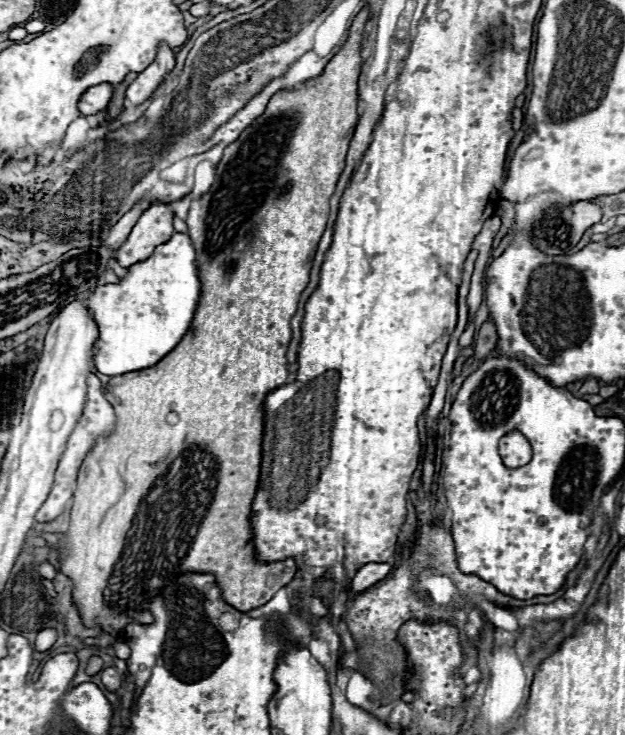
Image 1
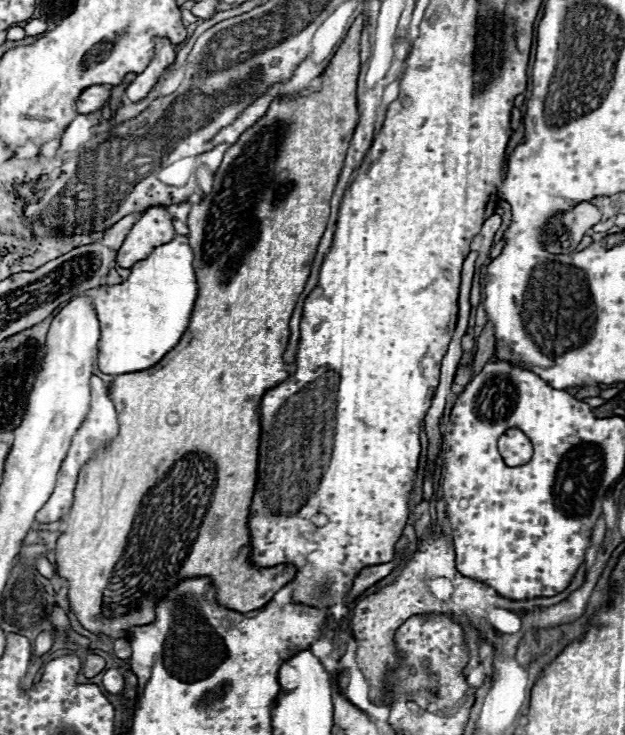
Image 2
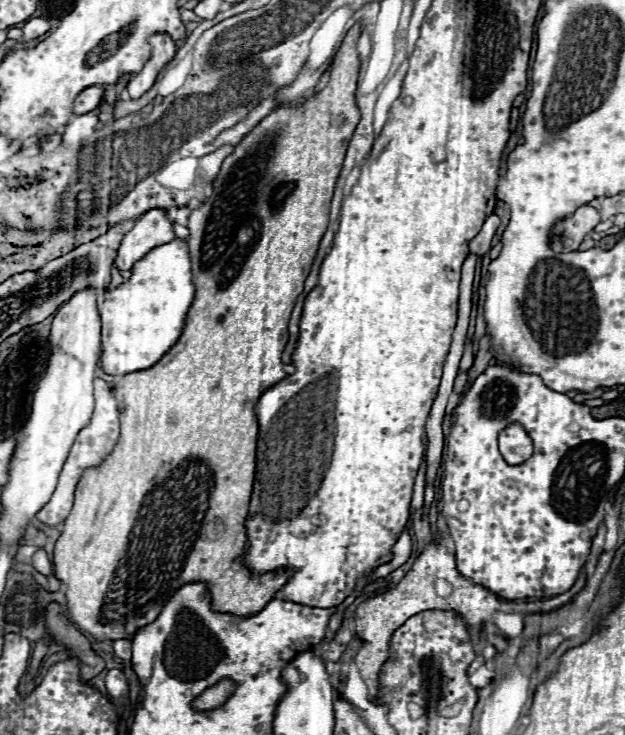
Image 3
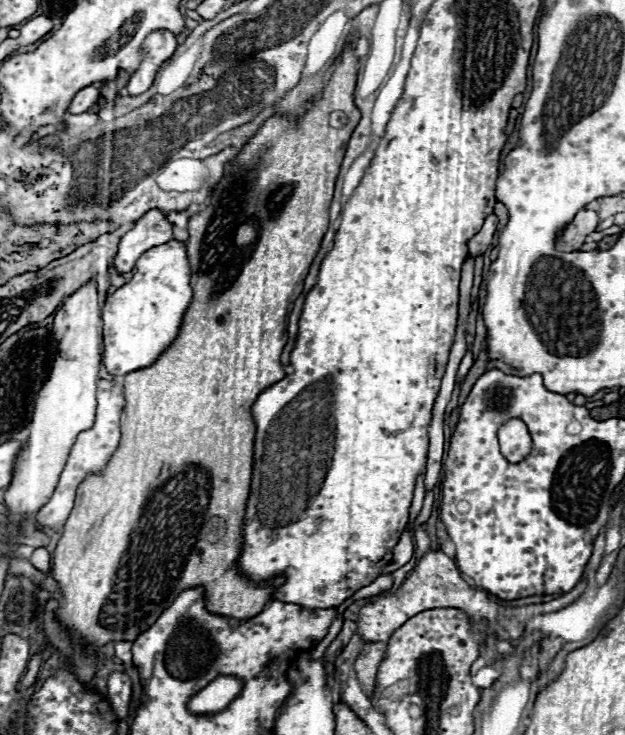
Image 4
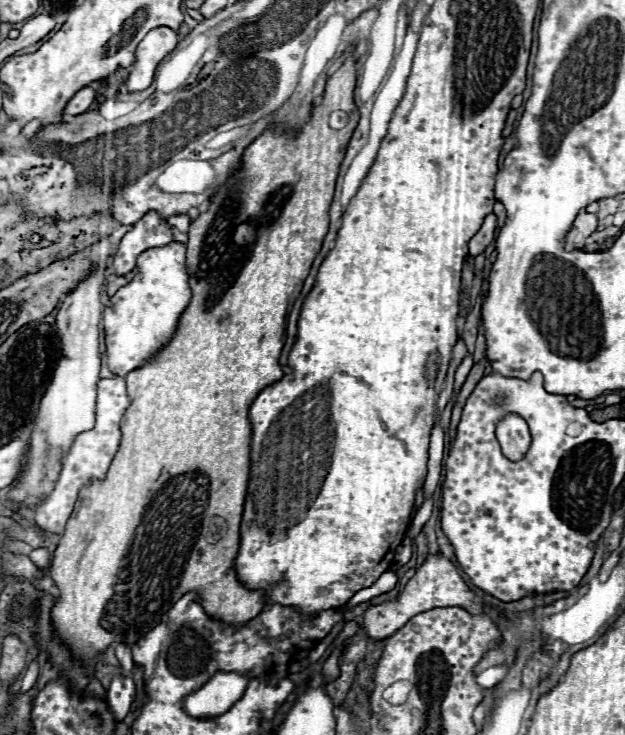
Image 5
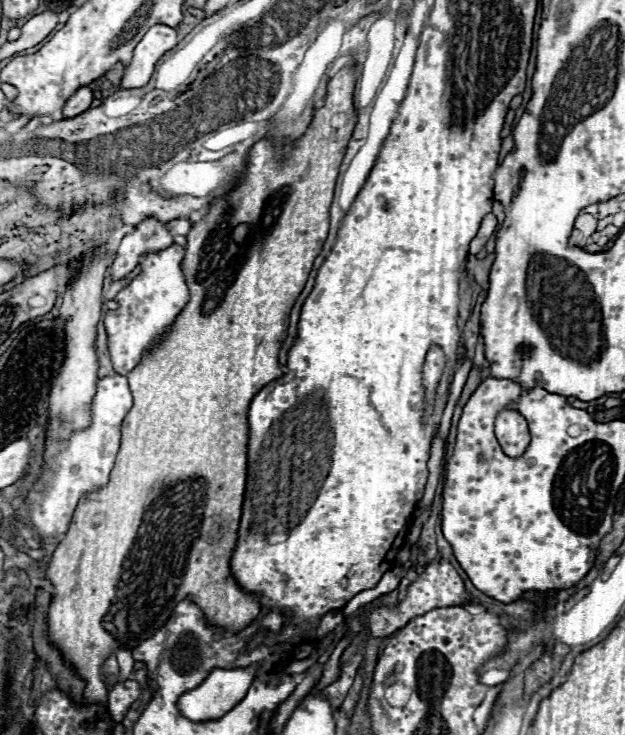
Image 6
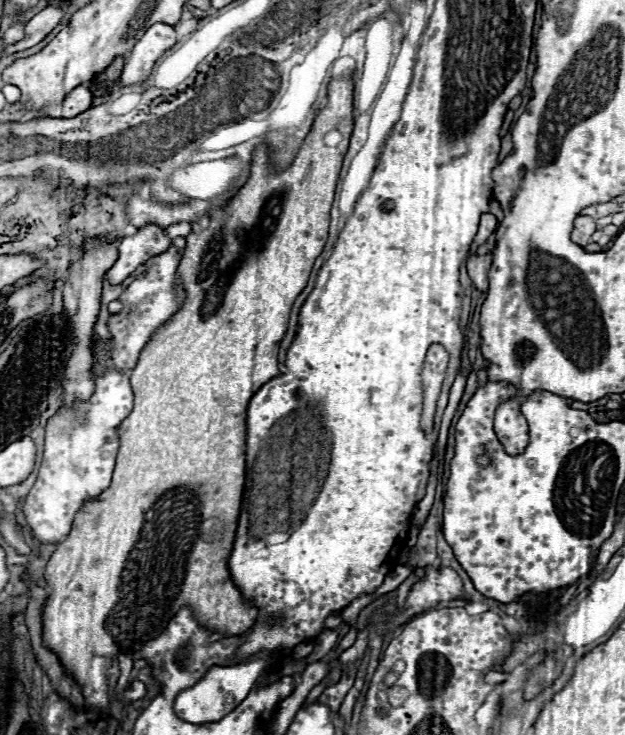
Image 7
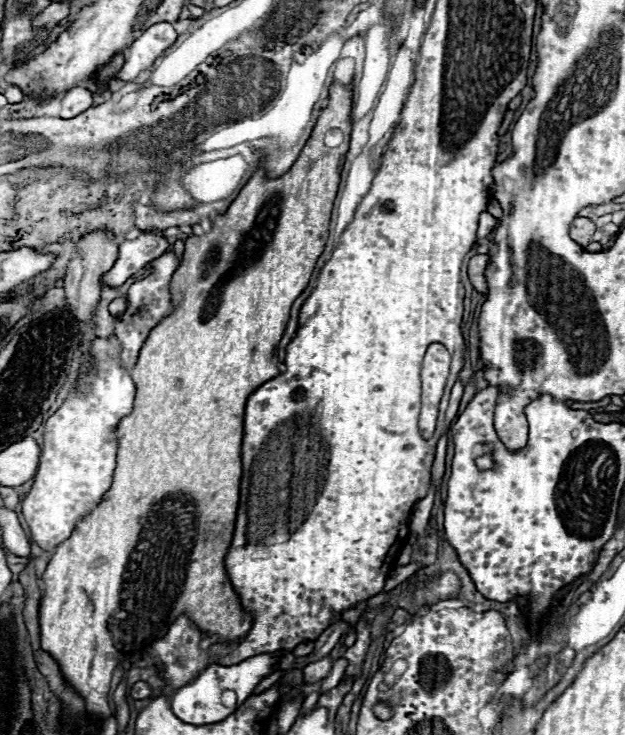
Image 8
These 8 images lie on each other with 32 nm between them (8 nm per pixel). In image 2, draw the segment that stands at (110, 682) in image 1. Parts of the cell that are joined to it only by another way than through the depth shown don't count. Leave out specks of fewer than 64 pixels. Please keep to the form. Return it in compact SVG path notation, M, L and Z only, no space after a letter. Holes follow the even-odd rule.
M116 668L104 670L102 682L104 682L104 688L106 688L110 694L120 694L122 688L124 688L124 678L122 678L122 674L120 674Z

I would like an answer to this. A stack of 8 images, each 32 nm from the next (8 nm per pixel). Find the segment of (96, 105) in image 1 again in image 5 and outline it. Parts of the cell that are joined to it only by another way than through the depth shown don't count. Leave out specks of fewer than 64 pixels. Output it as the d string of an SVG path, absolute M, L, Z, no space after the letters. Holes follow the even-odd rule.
M86 86L86 88L78 90L72 96L72 100L68 102L68 106L66 106L64 112L66 114L82 114L82 112L88 112L88 108L94 104L94 100L96 100L96 90L90 88L90 86Z

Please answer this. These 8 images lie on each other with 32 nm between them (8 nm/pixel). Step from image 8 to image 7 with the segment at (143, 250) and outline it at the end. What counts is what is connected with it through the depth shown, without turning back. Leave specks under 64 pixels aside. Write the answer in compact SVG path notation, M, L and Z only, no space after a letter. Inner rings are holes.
M146 224L146 226L138 228L138 232L134 236L122 238L122 242L118 246L118 260L106 272L108 282L120 284L138 266L142 266L150 256L154 256L158 252L164 252L170 246L172 246L172 240L162 226Z

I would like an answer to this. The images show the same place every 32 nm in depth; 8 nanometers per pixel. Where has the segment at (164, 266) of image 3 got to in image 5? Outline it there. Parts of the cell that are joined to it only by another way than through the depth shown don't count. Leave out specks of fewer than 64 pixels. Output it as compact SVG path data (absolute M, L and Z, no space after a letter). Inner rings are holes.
M170 242L166 246L146 250L138 258L136 266L138 274L108 298L112 306L106 306L104 310L108 368L116 376L126 376L128 372L148 364L172 340L178 320L192 298L184 244Z

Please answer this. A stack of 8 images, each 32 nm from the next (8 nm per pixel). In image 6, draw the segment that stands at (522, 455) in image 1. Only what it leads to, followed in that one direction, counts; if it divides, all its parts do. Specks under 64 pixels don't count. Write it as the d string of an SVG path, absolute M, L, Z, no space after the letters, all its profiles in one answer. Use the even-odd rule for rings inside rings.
M504 410L496 420L496 438L510 458L520 458L530 440L528 440L528 428L524 428L524 420L514 410Z

